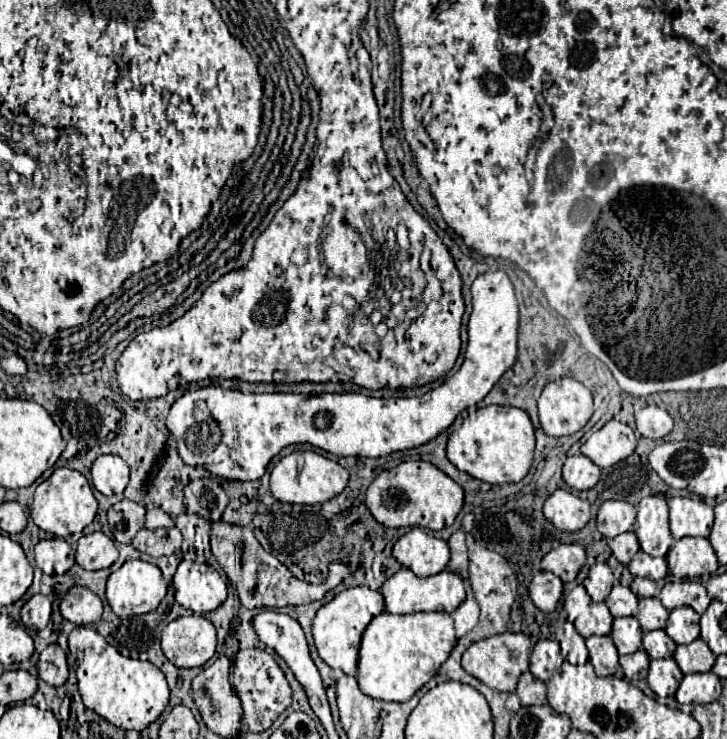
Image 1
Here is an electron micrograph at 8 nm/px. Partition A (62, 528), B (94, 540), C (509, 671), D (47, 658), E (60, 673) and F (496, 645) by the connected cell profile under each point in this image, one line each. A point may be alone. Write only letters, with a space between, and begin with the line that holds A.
A
B
C F
D E

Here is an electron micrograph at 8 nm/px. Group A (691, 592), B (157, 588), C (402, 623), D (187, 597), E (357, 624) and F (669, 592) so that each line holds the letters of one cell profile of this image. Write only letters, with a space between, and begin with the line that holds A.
A F
B
C
D
E

